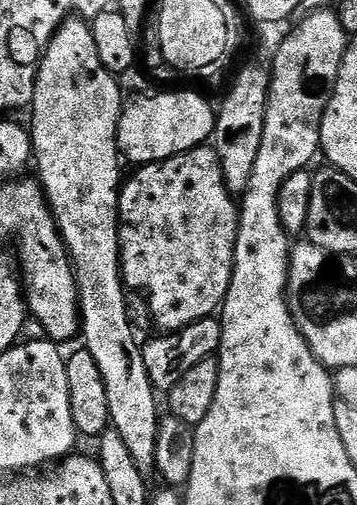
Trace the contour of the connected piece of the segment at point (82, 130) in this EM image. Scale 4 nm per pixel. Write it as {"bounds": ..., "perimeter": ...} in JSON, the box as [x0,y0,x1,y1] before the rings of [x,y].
{"bounds":[29,17,159,477],"perimeter":[[[72,17],[66,19],[57,29],[57,33],[51,38],[50,45],[43,53],[43,59],[39,63],[39,72],[35,78],[35,92],[33,101],[29,108],[31,123],[31,149],[33,152],[33,167],[37,172],[39,186],[43,188],[44,195],[47,196],[47,205],[51,208],[51,214],[55,217],[55,224],[59,226],[59,235],[63,238],[63,244],[67,246],[67,257],[71,260],[71,266],[75,268],[75,284],[79,290],[79,313],[81,316],[81,340],[82,346],[89,353],[93,353],[93,361],[97,361],[97,369],[101,369],[101,378],[105,381],[105,393],[109,397],[109,417],[111,427],[119,436],[121,441],[125,441],[125,449],[129,449],[129,454],[133,461],[137,461],[137,469],[145,477],[156,474],[155,458],[157,457],[157,433],[159,432],[159,403],[155,386],[149,381],[149,373],[145,373],[145,361],[143,360],[143,348],[140,340],[135,340],[135,331],[131,328],[131,319],[127,316],[127,295],[123,282],[123,268],[119,258],[119,192],[121,190],[121,178],[119,179],[119,163],[121,156],[119,153],[119,139],[117,129],[119,128],[119,118],[125,106],[123,91],[119,88],[120,80],[101,65],[101,57],[97,57],[97,41],[93,41],[93,33],[88,20],[82,17]]]}

